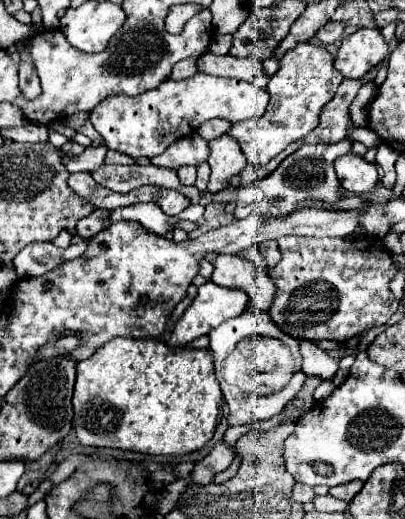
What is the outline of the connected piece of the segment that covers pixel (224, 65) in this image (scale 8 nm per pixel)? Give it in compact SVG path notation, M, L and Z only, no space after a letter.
M207 51L197 61L199 73L209 75L221 75L221 77L235 77L249 83L259 85L261 89L267 89L269 77L263 71L263 63L255 57L233 57L233 55L215 55Z

